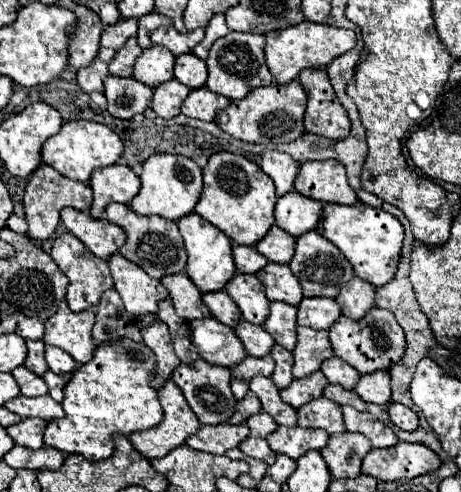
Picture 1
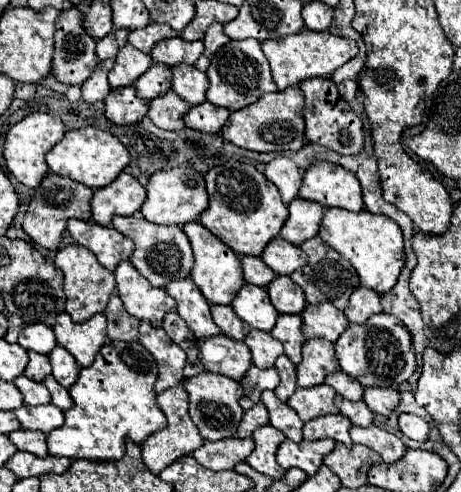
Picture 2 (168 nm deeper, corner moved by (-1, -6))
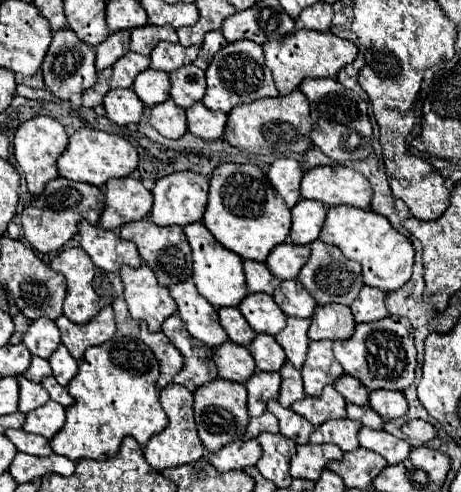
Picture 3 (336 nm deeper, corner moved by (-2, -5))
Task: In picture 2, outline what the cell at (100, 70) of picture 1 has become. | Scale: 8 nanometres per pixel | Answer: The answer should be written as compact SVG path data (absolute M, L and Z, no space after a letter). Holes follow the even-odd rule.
M99 66L95 70L95 74L91 74L91 78L87 82L83 82L81 90L83 90L83 100L89 104L93 104L97 100L105 100L105 96L111 92L111 86L107 82L107 70L103 70Z

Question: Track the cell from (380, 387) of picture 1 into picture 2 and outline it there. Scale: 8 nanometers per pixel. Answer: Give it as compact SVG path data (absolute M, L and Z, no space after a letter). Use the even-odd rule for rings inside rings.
M369 386L365 388L363 394L363 402L369 406L369 410L373 410L375 414L383 414L389 416L395 406L399 404L399 392L393 388L377 388L377 386Z

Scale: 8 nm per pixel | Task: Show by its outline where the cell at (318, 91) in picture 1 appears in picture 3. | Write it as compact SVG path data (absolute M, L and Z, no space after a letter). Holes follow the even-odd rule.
M304 79L300 91L310 101L310 117L314 121L310 135L312 145L334 161L358 161L370 155L372 123L368 117L368 105L358 93L346 89L336 79Z

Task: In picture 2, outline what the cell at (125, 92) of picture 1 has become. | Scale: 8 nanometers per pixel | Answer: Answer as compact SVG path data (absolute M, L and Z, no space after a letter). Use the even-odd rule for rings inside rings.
M133 86L113 88L105 98L105 116L113 124L135 124L147 114L147 100L139 98Z

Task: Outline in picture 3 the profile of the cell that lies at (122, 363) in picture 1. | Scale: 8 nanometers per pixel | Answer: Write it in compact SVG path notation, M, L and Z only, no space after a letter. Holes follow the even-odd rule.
M116 335L114 339L90 347L84 353L84 359L80 361L78 375L70 381L68 393L74 397L74 405L66 409L66 423L62 429L50 439L52 451L56 455L66 455L72 461L80 459L110 459L118 453L120 443L124 437L134 437L140 445L146 445L146 441L168 425L168 417L160 405L160 391L156 389L158 379L158 359L154 353L144 345L140 339L130 339L124 335Z

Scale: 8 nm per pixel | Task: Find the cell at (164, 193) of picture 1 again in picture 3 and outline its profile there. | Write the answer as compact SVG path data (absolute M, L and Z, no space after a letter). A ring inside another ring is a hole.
M182 171L182 173L172 173L156 181L154 189L154 207L150 211L150 221L156 225L190 225L196 221L202 221L204 209L206 209L206 199L208 199L208 179L192 173L192 171Z

